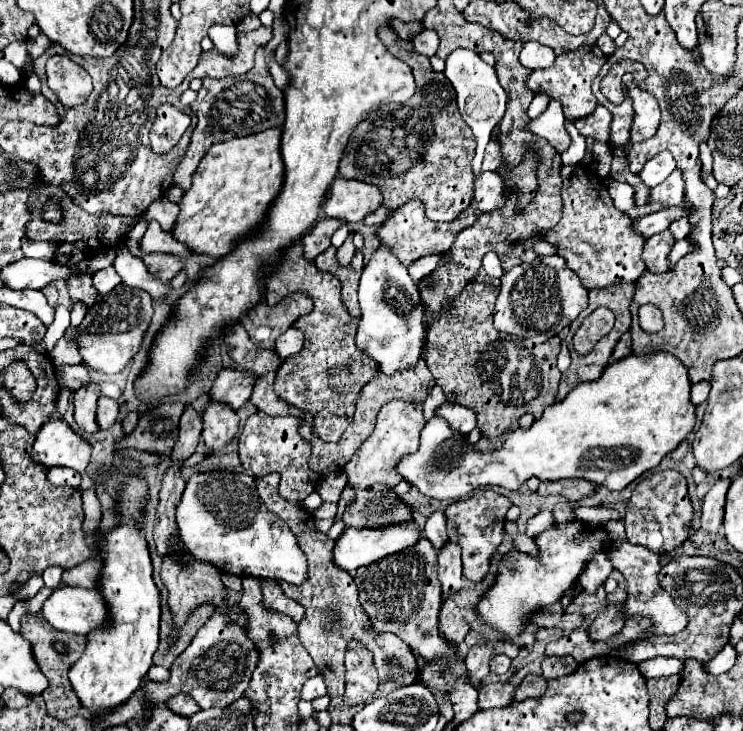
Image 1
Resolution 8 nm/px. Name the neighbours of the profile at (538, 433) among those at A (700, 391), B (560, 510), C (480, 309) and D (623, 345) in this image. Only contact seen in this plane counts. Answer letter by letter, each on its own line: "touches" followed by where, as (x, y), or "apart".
A: touches (690, 398)
B: apart
C: touches (544, 409)
D: touches (620, 359)

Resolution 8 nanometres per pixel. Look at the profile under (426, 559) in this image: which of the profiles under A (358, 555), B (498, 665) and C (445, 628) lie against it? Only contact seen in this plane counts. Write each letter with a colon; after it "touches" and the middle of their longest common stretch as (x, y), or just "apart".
A: touches (387, 555)
B: apart
C: touches (438, 627)

